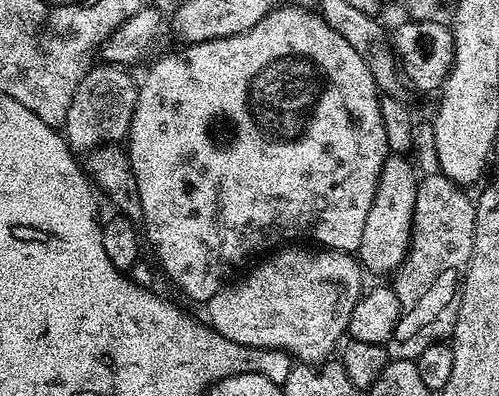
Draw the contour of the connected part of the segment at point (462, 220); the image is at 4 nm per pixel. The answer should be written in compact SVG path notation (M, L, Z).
M439 170L419 177L414 198L412 244L408 248L408 257L394 273L400 317L386 345L393 360L416 361L426 346L451 337L458 314L460 283L464 280L474 246L476 205L473 197L464 192L467 191Z

